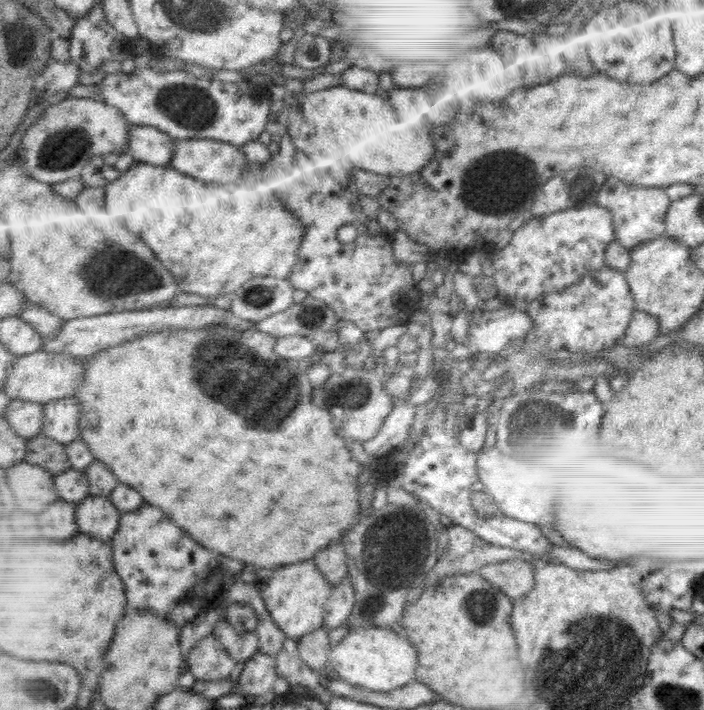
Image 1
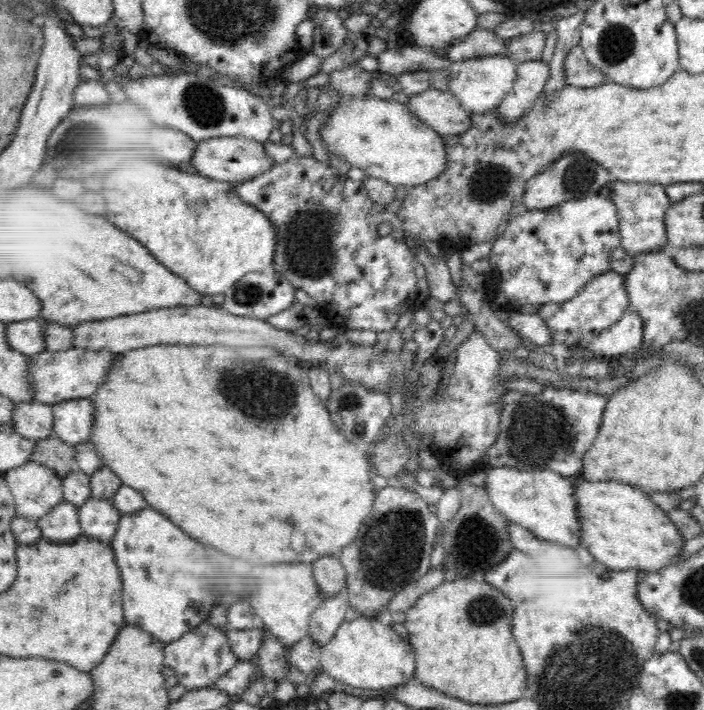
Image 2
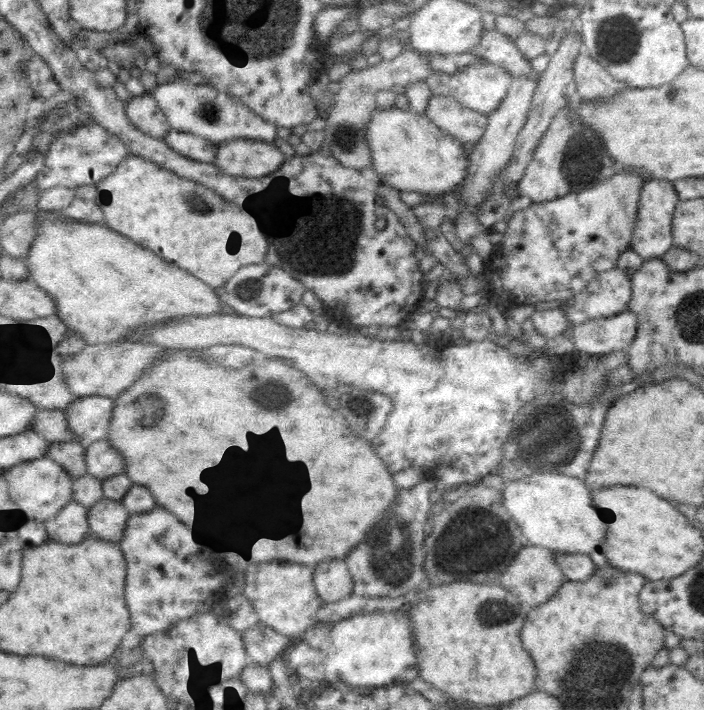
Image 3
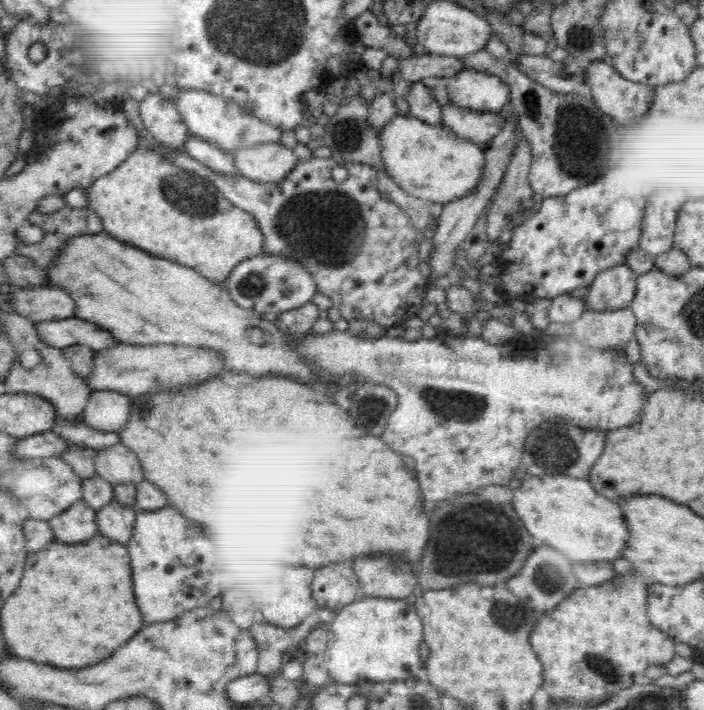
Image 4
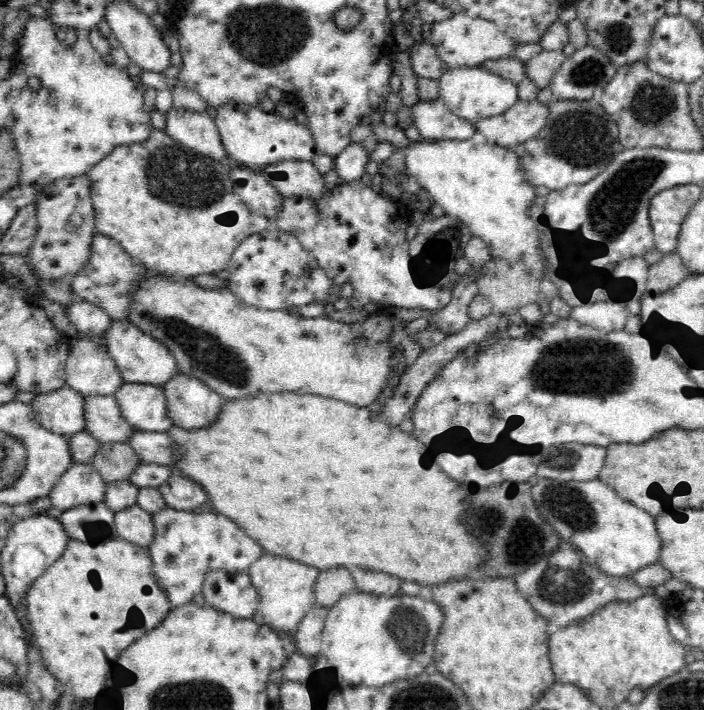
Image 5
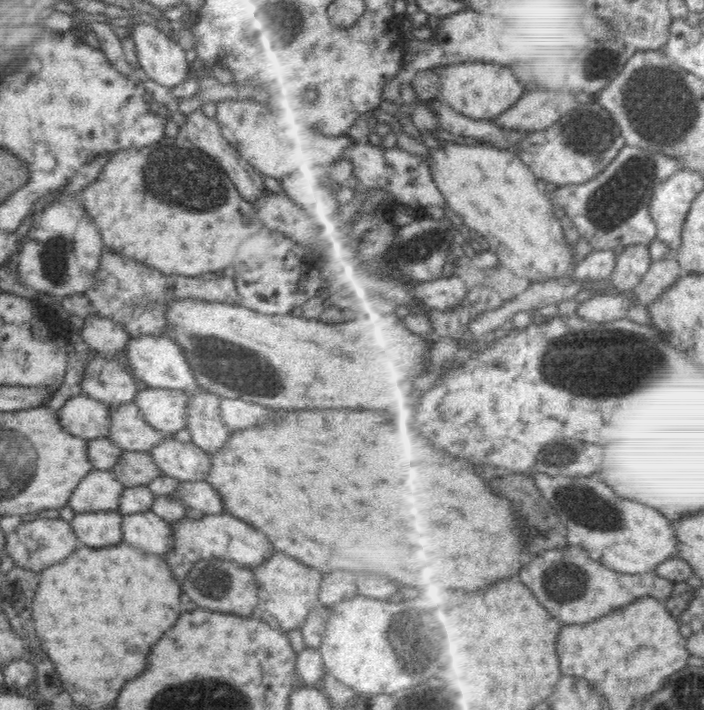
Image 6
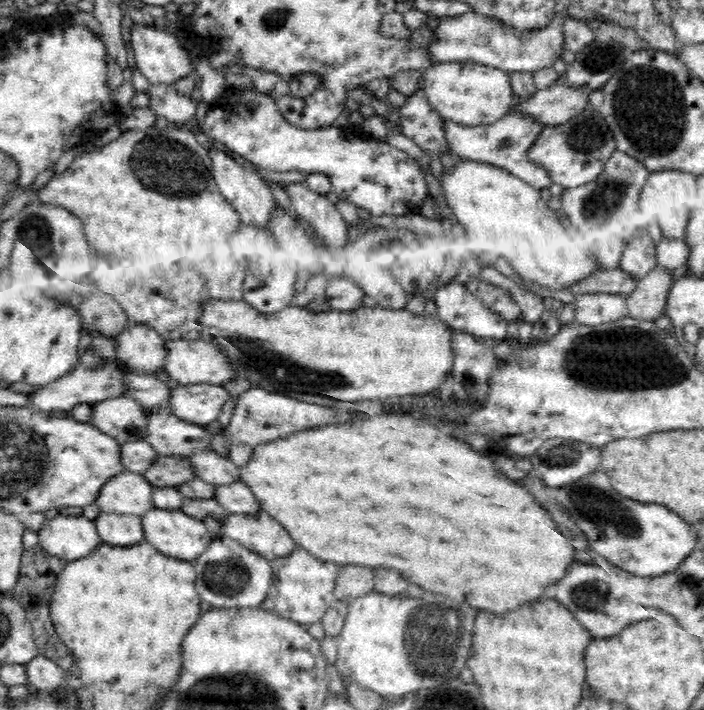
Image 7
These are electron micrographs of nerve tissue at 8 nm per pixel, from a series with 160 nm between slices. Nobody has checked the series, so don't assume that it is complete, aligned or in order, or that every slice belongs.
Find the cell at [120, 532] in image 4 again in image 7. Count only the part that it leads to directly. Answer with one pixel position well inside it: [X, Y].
[175, 535]

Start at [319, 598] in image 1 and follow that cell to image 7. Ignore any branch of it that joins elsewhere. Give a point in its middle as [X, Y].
[305, 588]

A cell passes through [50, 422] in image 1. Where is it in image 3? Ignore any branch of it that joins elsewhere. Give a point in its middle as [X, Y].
[89, 419]

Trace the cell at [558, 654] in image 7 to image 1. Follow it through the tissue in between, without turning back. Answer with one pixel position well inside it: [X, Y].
[461, 625]

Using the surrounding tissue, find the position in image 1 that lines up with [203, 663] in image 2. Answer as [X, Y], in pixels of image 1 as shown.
[210, 661]

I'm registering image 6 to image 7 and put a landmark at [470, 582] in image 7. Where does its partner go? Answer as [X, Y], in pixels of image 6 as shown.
[450, 573]

